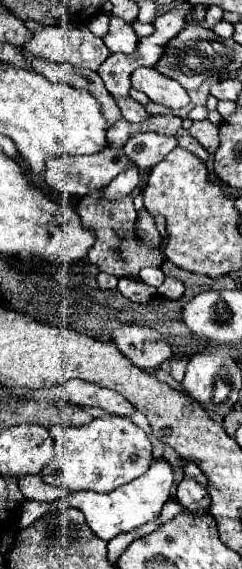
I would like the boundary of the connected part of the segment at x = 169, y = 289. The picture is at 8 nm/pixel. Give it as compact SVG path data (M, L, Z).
M165 276L165 282L157 288L157 292L159 292L161 296L169 298L169 300L179 300L179 298L183 296L183 292L185 292L185 286L183 286L179 280Z

